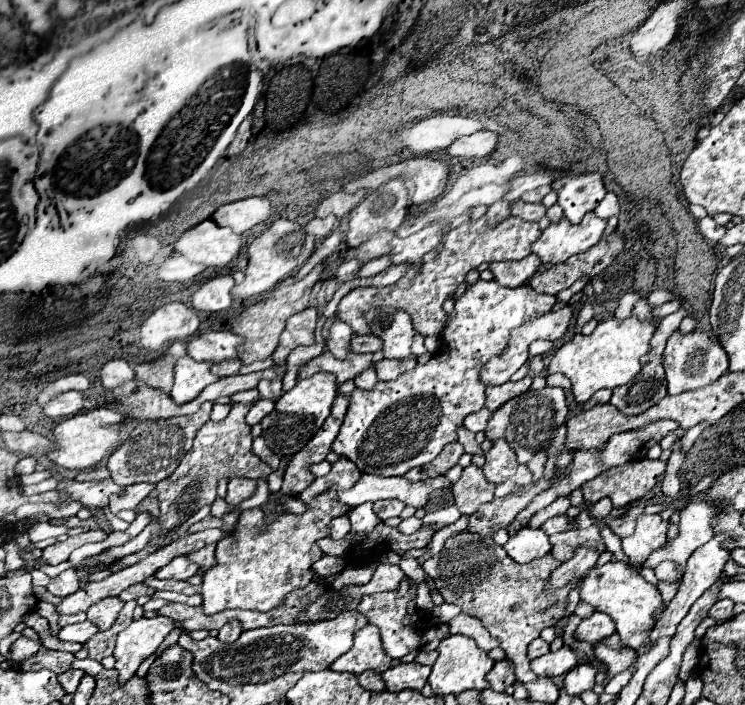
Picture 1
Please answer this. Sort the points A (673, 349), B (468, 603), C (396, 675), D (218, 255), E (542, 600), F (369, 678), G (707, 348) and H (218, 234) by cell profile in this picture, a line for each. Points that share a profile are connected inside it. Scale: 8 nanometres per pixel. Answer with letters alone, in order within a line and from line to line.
A G
B E
C
D H
F

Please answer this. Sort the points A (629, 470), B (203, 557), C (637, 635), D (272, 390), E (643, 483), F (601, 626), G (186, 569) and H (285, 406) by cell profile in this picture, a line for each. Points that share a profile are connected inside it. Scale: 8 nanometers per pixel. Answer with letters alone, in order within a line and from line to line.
A E
B
C
D
F
G
H

